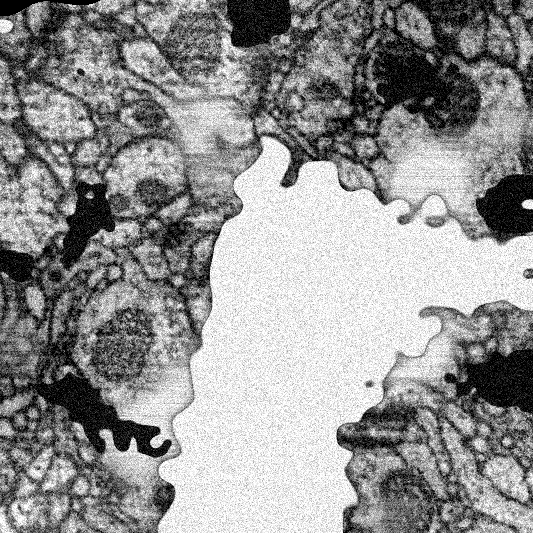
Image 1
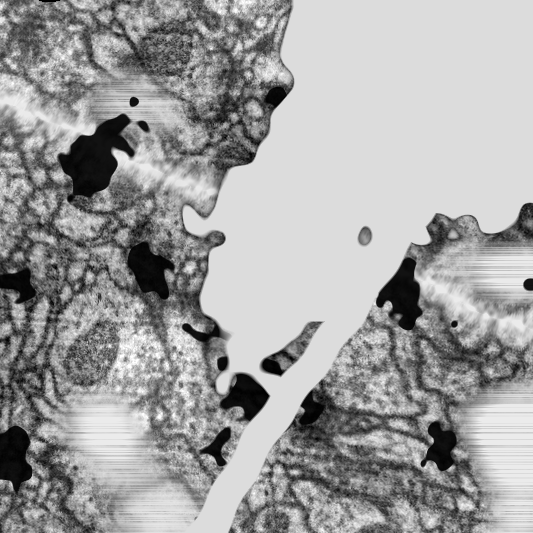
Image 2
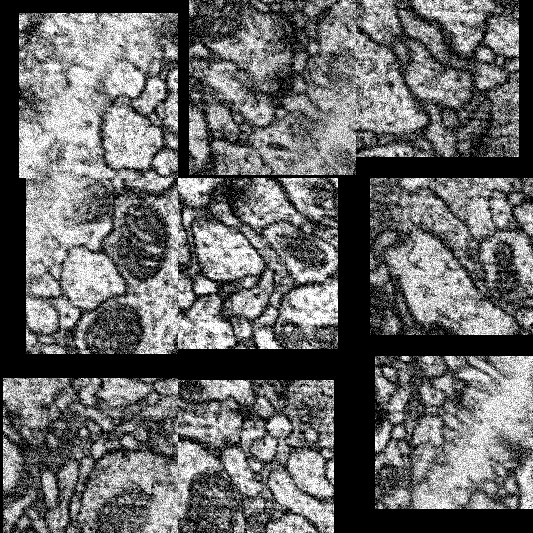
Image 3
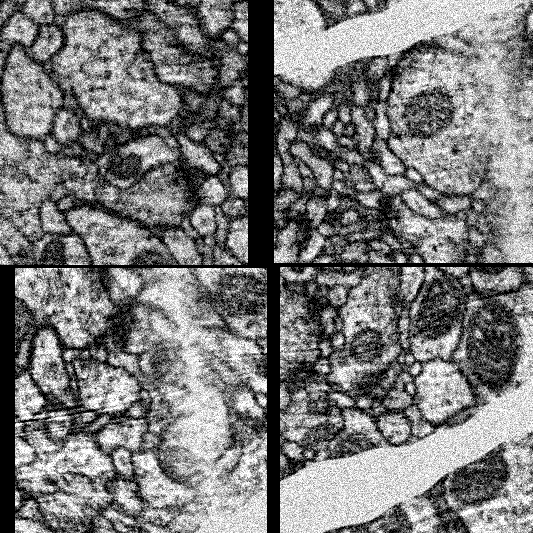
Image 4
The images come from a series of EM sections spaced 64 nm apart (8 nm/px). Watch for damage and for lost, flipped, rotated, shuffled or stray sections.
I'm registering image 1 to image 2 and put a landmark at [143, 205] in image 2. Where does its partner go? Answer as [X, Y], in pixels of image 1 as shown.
[178, 205]

